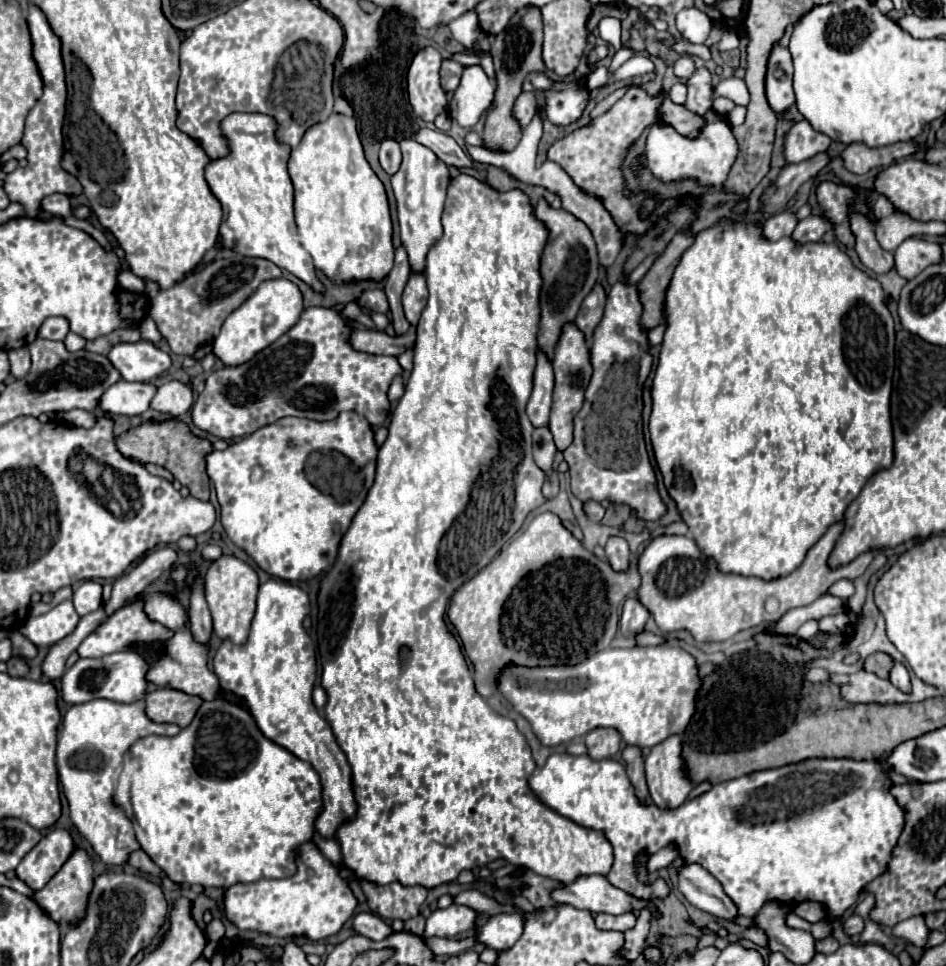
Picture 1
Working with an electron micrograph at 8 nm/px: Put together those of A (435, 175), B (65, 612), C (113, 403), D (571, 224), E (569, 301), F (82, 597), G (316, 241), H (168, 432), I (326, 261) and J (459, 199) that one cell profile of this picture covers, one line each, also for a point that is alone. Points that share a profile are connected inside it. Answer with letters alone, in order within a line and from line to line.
A
B
C
D E
F
G I
H
J

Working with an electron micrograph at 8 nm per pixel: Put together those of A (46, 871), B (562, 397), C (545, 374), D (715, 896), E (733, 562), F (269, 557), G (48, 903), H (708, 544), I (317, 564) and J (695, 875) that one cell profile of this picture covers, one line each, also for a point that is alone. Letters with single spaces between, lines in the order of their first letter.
A
B
C
D J
E H
F I
G

